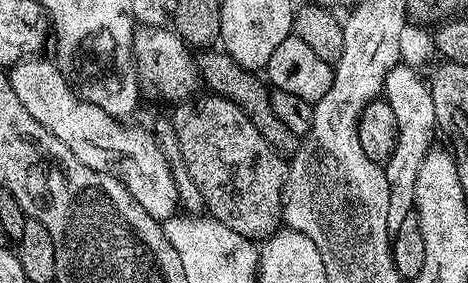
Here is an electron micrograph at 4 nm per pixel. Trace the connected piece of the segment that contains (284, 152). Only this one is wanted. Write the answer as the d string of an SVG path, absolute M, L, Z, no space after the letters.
M223 50L202 51L196 57L195 63L200 79L204 83L205 80L209 83L208 91L235 102L235 106L239 106L239 110L247 114L251 126L255 126L255 130L263 134L263 142L267 142L267 146L271 146L275 154L283 158L291 158L301 149L302 137L297 136L295 130L287 127L282 119L278 119L271 107L270 89L266 81L254 69L239 66L239 62L235 62L235 58L231 58Z

